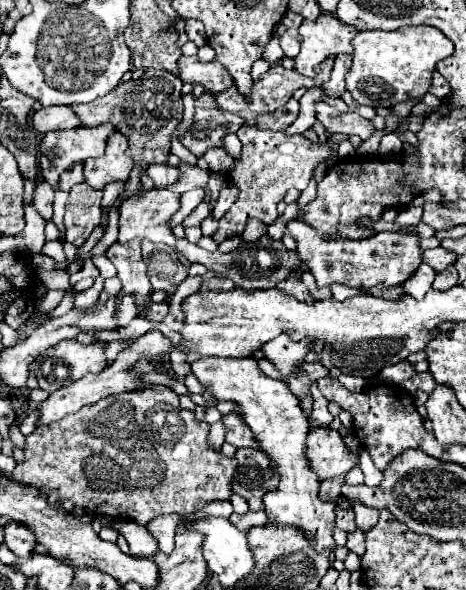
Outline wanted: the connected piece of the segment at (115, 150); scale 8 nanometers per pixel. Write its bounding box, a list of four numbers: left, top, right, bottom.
[84,132,134,190]

